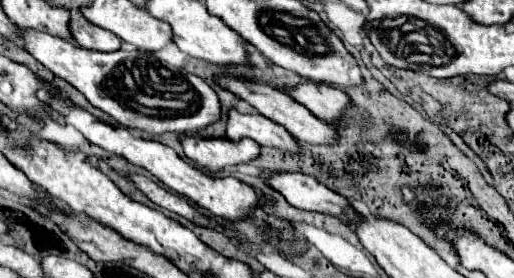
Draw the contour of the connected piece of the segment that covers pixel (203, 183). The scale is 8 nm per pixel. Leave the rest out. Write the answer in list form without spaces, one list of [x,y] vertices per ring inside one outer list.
[[[39,90],[37,92],[37,98],[47,104],[49,108],[53,108],[55,112],[59,112],[63,116],[63,122],[65,124],[71,124],[75,126],[89,142],[101,146],[103,150],[107,152],[113,152],[113,154],[119,154],[123,156],[127,162],[139,166],[139,168],[145,168],[147,172],[151,172],[157,180],[161,180],[169,190],[193,200],[197,206],[209,210],[213,216],[219,216],[219,218],[225,218],[225,220],[239,220],[243,218],[245,214],[251,214],[251,206],[259,206],[259,198],[255,194],[255,190],[243,182],[239,182],[237,178],[233,176],[227,176],[227,178],[217,178],[217,176],[209,176],[197,168],[193,168],[191,164],[187,164],[185,160],[181,160],[173,148],[165,146],[165,144],[159,144],[155,140],[145,140],[145,138],[139,138],[139,136],[133,136],[131,130],[127,130],[125,126],[109,126],[101,120],[97,120],[93,114],[89,114],[87,110],[83,110],[81,106],[77,106],[75,102],[71,102],[69,98],[61,96],[61,94],[49,94],[47,90]]]

